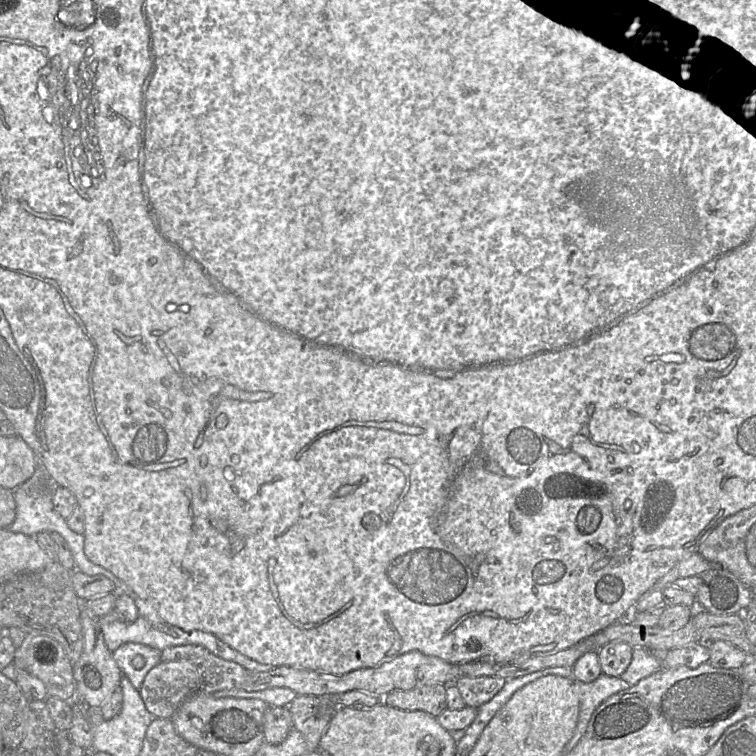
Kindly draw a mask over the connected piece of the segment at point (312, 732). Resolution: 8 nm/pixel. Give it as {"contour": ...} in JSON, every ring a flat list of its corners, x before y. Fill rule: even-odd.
{"contour":[[300,695,288,706,294,729,298,730,306,743,307,752,316,752,322,734,326,730,334,712,334,704,328,697]]}

